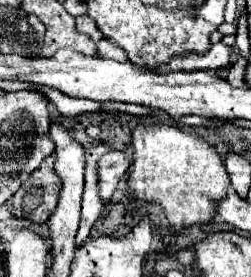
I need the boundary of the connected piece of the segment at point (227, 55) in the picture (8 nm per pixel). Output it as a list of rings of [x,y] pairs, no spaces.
[[[215,44],[207,54],[185,54],[185,56],[173,56],[169,64],[157,68],[155,72],[191,72],[191,70],[215,70],[229,66],[233,62],[233,46]]]

